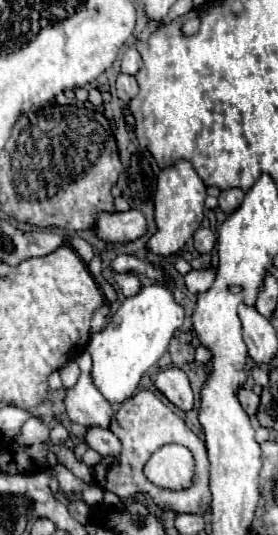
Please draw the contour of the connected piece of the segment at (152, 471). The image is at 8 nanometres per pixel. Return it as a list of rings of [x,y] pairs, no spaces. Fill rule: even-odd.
[[[163,445],[143,467],[145,477],[165,489],[183,489],[193,479],[193,455],[183,445]]]

